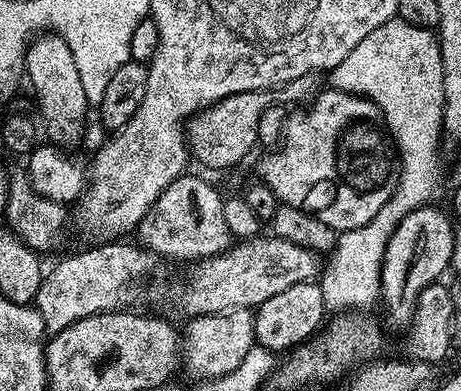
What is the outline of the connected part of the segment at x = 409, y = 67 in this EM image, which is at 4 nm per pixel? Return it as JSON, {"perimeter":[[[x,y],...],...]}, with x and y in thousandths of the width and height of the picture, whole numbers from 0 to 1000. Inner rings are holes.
{"perimeter":[[[855,46],[831,56],[822,77],[805,77],[735,169],[727,169],[709,194],[720,223],[740,235],[759,235],[764,246],[792,246],[826,284],[826,302],[842,345],[861,366],[859,396],[866,402],[866,448],[848,506],[796,568],[796,578],[779,578],[759,593],[742,593],[731,606],[731,629],[718,647],[722,685],[707,683],[692,708],[701,762],[714,767],[811,767],[826,744],[826,673],[835,657],[835,632],[859,588],[861,570],[885,542],[902,532],[924,529],[931,512],[948,491],[957,471],[957,399],[948,391],[948,366],[961,358],[961,320],[965,312],[965,223],[961,220],[961,169],[957,166],[957,115],[950,95],[933,74],[911,72],[881,51]]]}

